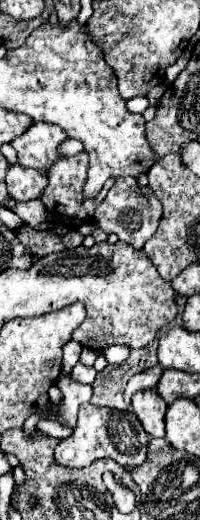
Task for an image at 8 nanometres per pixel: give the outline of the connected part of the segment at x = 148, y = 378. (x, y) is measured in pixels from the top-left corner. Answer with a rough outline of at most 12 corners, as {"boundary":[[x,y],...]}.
{"boundary":[[159,364],[135,374],[125,388],[129,402],[137,390],[155,388],[163,368]]}

